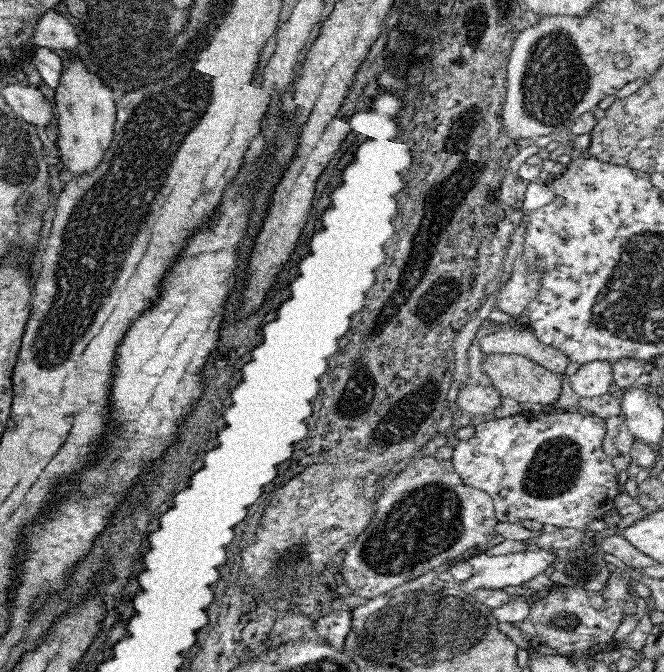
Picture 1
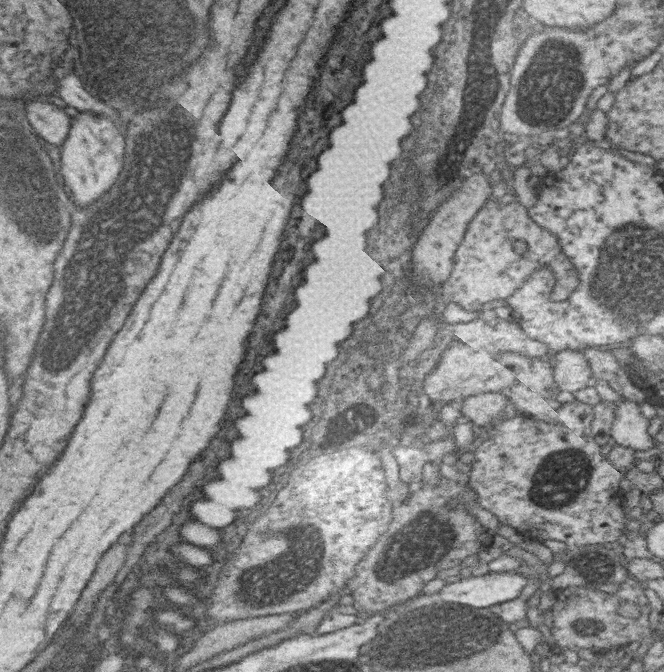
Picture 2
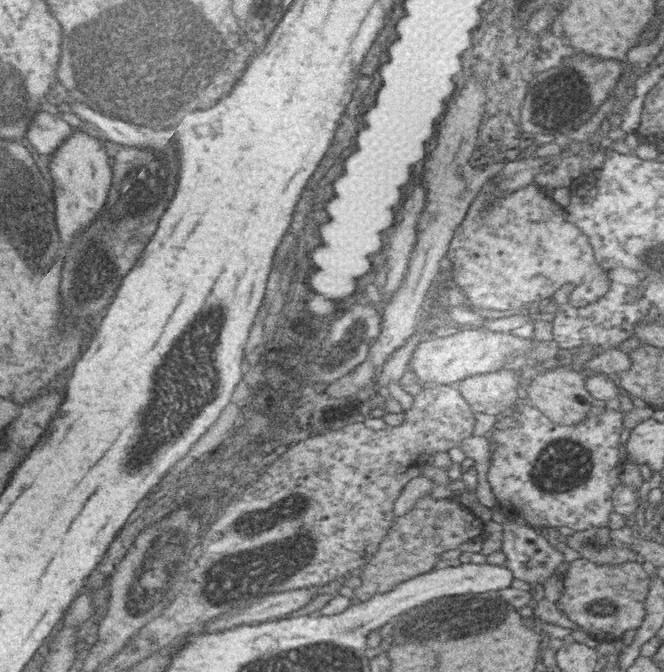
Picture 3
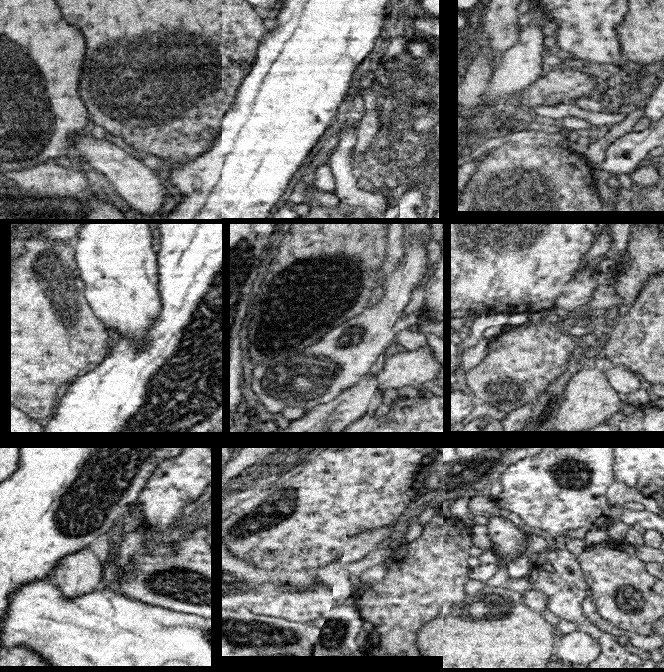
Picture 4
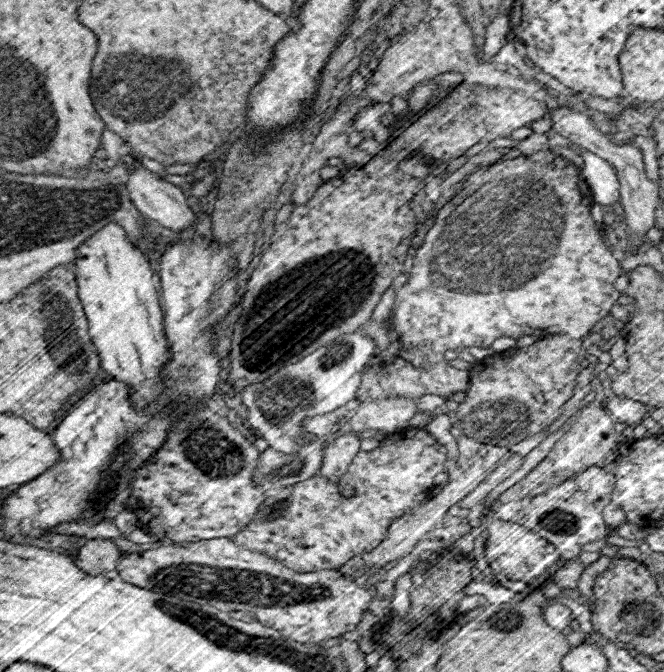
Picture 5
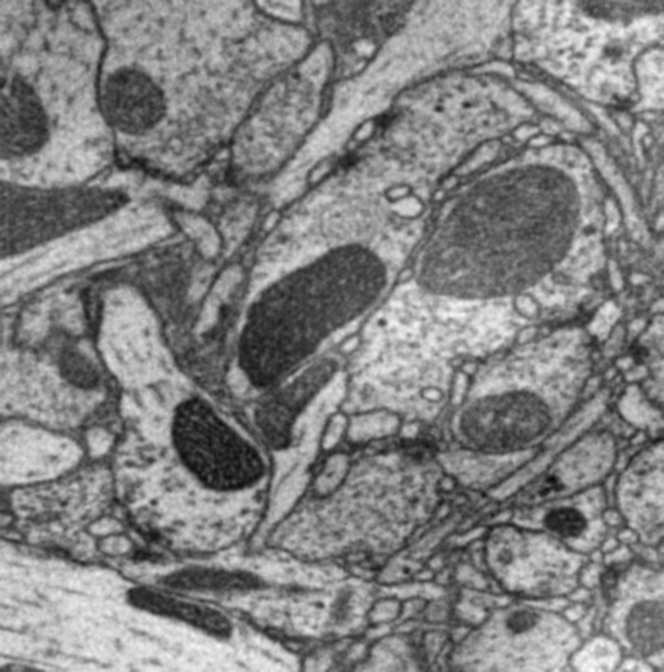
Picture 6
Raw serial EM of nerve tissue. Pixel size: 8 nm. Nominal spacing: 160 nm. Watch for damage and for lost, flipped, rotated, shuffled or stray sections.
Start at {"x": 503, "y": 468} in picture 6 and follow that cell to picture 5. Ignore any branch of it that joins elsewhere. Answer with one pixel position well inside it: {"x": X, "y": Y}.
{"x": 474, "y": 461}

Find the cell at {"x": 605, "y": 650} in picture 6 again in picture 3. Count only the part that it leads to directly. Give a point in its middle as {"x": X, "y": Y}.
{"x": 576, "y": 661}

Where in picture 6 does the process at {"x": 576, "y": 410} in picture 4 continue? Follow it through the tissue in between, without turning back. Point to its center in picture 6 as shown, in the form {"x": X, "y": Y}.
{"x": 586, "y": 463}

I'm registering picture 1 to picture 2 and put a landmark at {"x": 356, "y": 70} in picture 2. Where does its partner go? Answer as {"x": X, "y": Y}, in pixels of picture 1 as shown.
{"x": 358, "y": 76}

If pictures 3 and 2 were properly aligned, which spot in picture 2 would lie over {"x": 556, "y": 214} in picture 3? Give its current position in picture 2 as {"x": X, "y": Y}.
{"x": 537, "y": 212}

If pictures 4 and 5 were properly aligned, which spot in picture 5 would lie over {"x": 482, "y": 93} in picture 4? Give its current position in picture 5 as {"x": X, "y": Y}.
{"x": 466, "y": 116}

